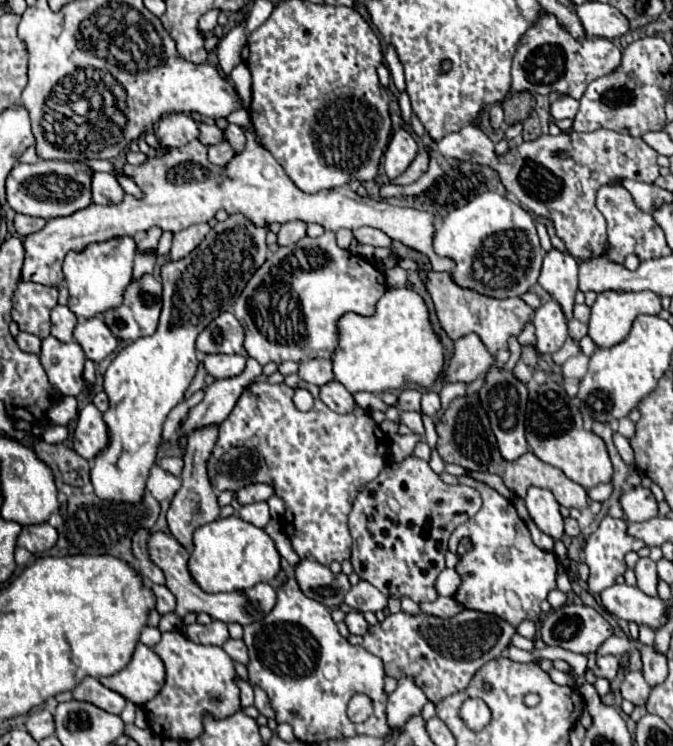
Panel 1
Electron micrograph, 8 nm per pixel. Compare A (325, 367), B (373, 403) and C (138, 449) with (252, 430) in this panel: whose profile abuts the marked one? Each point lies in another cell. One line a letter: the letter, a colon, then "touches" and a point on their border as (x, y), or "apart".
A: touches (310, 383)
B: touches (362, 407)
C: apart

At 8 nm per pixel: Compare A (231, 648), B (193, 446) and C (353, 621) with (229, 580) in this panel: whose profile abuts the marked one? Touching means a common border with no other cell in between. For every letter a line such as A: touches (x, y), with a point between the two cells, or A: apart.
A: apart
B: touches (196, 529)
C: apart

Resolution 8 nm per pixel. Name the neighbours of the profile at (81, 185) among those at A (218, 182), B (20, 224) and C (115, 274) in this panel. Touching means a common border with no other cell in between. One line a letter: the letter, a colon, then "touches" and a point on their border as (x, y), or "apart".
A: touches (70, 213)
B: touches (32, 215)
C: apart

